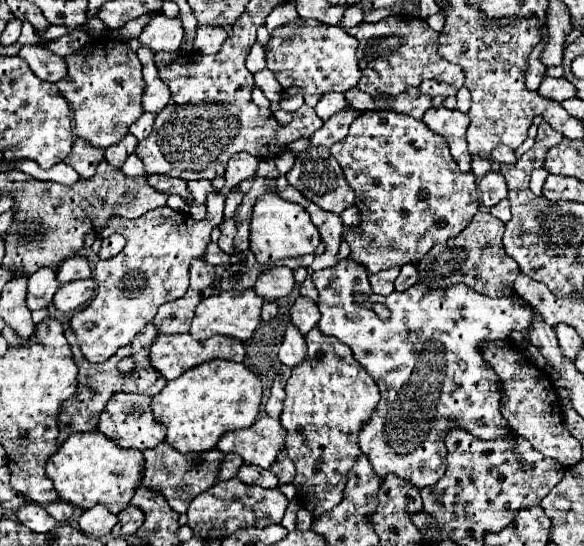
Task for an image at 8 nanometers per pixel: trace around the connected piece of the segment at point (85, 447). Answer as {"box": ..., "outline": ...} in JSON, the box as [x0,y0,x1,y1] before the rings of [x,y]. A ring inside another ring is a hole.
{"box":[47,428,141,514],"outline":[[[97,428],[89,434],[71,434],[47,462],[47,476],[53,480],[59,498],[73,506],[87,510],[103,504],[113,514],[119,514],[131,504],[131,498],[141,484],[141,450],[125,450],[111,438],[105,438]]]}

